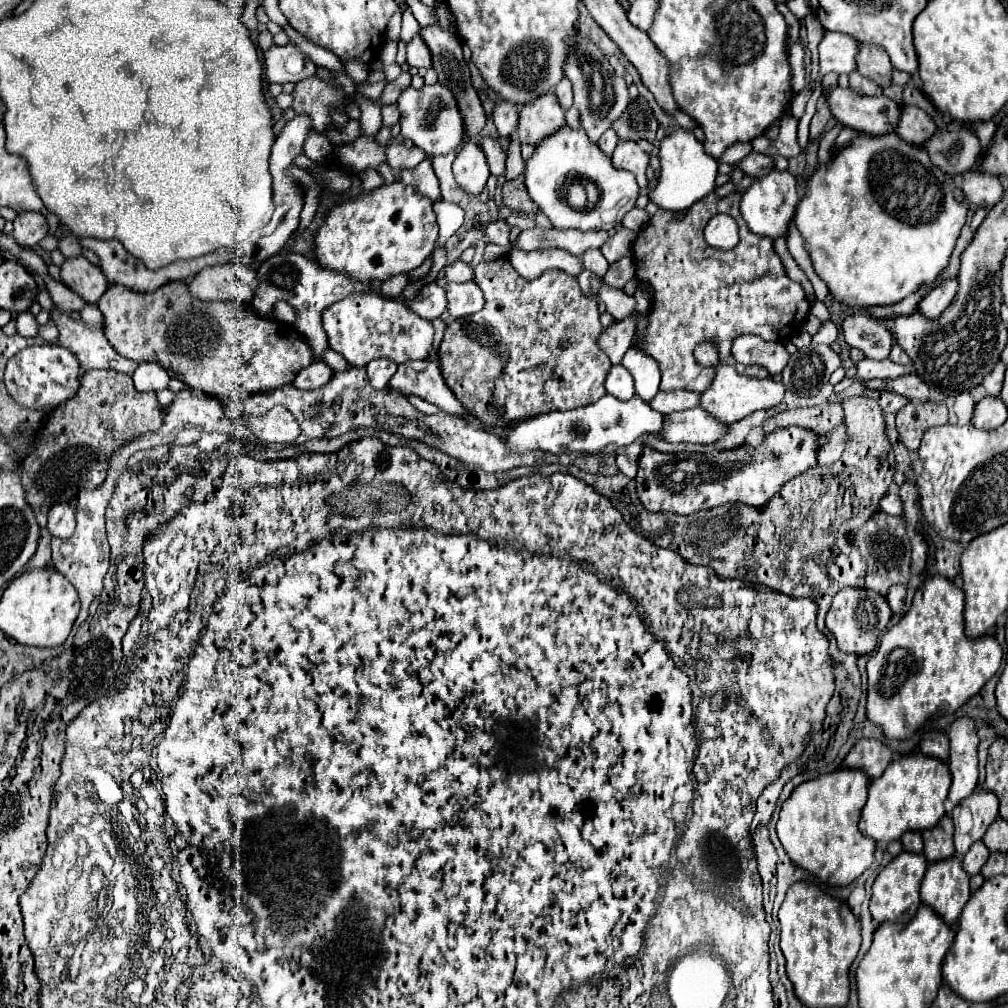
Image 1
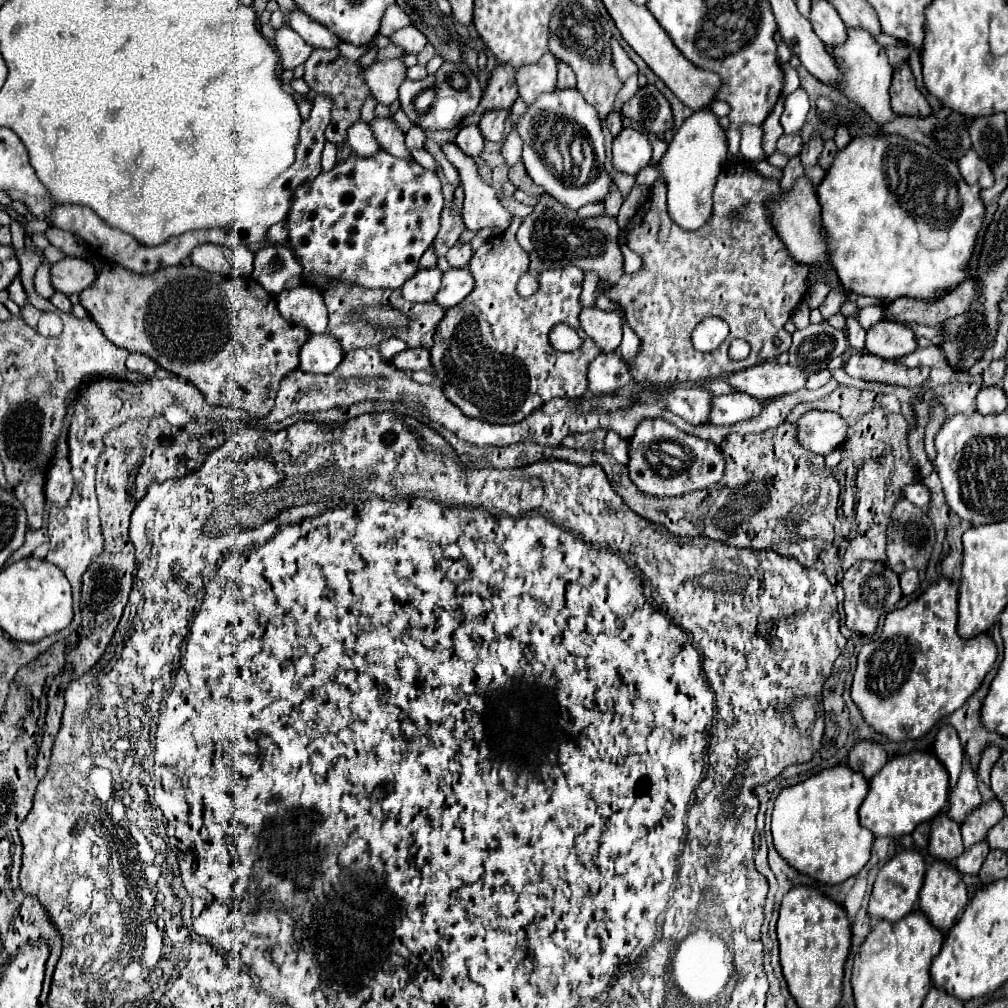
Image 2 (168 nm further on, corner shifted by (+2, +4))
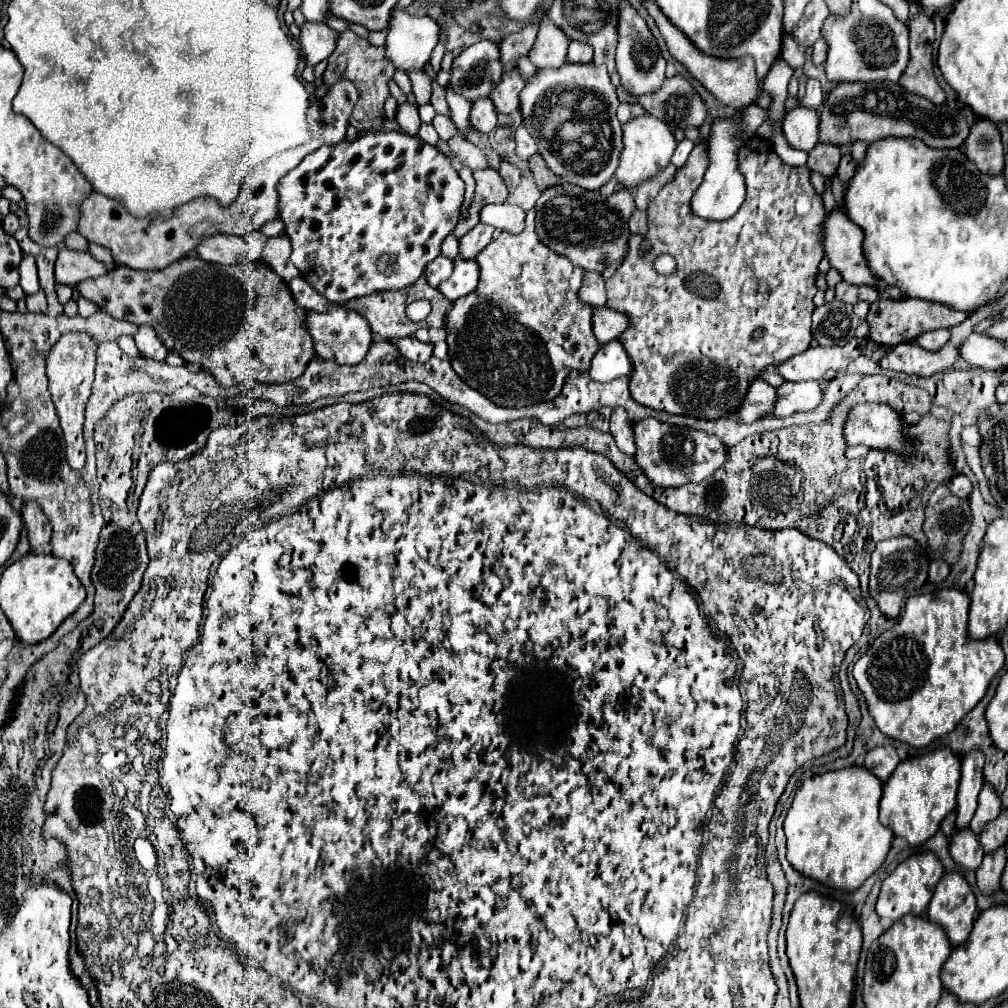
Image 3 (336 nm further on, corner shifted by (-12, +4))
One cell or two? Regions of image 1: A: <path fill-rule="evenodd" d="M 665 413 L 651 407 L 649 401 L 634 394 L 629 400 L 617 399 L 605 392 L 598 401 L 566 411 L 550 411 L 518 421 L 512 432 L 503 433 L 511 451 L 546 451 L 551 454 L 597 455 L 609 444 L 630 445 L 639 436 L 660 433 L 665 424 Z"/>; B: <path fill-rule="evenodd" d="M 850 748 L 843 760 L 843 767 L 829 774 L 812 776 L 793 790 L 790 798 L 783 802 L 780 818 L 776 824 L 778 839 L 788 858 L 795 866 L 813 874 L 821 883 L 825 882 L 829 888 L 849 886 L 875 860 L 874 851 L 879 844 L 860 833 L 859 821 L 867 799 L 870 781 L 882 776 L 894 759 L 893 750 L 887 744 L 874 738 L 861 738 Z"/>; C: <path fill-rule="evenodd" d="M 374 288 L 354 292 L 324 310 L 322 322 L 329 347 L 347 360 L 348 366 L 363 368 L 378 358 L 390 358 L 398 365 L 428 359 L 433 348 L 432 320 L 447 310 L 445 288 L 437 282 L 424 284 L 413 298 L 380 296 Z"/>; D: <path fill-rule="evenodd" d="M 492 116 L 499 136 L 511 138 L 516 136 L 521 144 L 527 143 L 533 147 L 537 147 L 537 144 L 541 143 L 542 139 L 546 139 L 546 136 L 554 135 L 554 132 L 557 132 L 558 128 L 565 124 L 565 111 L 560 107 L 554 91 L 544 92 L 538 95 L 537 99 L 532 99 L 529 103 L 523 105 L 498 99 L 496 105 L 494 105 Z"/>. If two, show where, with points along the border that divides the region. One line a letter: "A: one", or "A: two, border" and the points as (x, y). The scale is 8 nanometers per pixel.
A: one
B: two, border (843, 767), (860, 768), (870, 780)
C: two, border (391, 298), (402, 302), (412, 311), (431, 321)
D: two, border (519, 105), (518, 120), (516, 135)

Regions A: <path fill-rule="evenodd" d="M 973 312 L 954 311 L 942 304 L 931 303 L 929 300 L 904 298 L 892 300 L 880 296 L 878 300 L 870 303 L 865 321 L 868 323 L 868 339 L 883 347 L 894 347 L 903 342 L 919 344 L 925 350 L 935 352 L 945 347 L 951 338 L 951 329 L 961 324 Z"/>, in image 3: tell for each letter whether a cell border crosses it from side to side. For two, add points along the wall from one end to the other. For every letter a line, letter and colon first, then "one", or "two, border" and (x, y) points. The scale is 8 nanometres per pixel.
A: two, border (950, 329), (942, 327), (932, 331), (925, 331), (912, 340)

